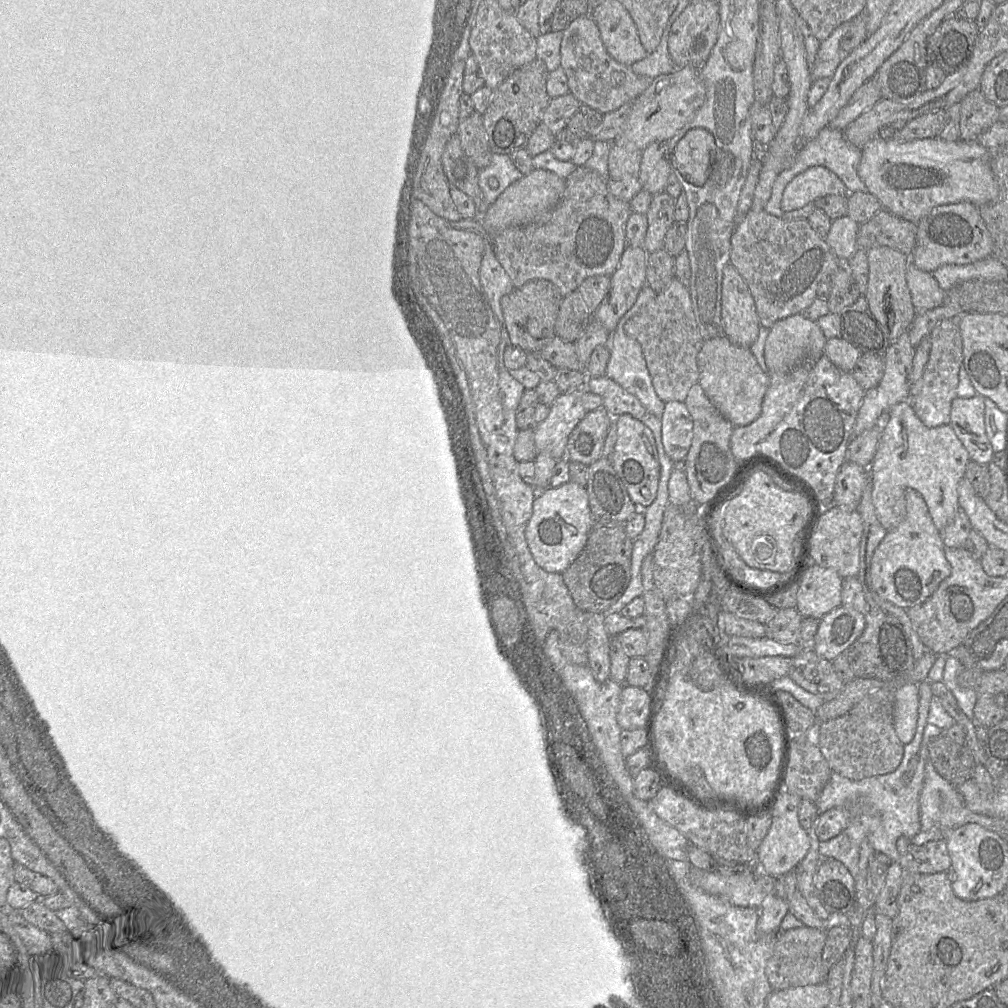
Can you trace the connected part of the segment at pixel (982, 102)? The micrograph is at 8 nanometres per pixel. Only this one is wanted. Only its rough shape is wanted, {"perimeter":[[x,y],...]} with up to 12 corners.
{"perimeter":[[980,89],[961,101],[960,139],[977,140],[999,120]]}

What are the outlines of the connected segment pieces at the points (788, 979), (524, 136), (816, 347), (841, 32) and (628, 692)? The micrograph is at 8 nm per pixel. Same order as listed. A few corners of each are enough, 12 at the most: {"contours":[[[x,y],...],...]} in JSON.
{"contours":[[[826,930],[778,931],[766,965],[773,990],[824,983]],[[540,59],[493,91],[483,115],[491,153],[527,148],[550,97]],[[801,313],[770,328],[768,373],[785,373],[824,355],[827,339]],[[852,20],[821,42],[811,68],[812,82],[831,78],[844,56],[840,42]],[[624,684],[617,721],[643,729],[650,708],[644,687]]]}

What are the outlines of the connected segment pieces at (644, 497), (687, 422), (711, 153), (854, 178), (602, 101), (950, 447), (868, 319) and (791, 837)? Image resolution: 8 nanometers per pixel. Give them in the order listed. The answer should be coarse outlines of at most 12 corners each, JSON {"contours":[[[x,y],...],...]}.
{"contours":[[[614,418],[612,465],[632,502],[654,500],[660,464],[653,433]],[[683,402],[665,403],[662,443],[682,464],[693,421]],[[695,128],[679,141],[677,169],[703,186],[715,162],[715,139]],[[823,128],[777,176],[764,210],[781,218],[785,187],[812,166],[835,173],[849,193],[866,192],[861,148]],[[591,15],[563,31],[570,93],[602,114],[654,79],[608,53]],[[909,400],[884,415],[869,466],[891,531],[905,491],[938,531],[960,509],[967,450],[950,425],[925,426]],[[861,294],[841,313],[841,337],[861,354],[891,341]],[[781,792],[756,865],[773,877],[810,849],[799,821],[803,798]]]}

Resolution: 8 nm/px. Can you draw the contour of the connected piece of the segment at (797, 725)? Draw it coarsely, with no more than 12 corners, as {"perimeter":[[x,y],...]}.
{"perimeter":[[770,691],[783,705],[791,738],[817,723],[816,713],[791,693]]}

